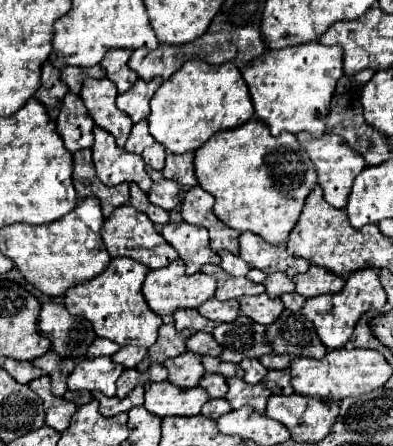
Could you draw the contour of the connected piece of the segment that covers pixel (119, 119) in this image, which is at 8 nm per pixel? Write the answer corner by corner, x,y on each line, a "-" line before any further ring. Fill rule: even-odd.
88,78
84,80
82,92
80,92
80,98
84,100
94,122
116,138
118,148
124,148
124,142
134,122
130,120
130,116
126,116
126,112
118,110
116,96
118,96
116,86
108,78
100,78
100,80

